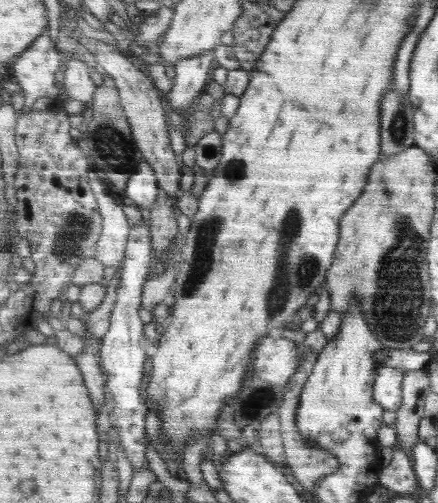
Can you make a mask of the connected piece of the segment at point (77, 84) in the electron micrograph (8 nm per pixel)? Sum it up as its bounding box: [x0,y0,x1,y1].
[62,57,99,104]

